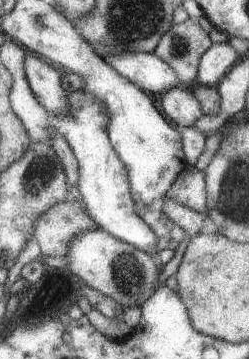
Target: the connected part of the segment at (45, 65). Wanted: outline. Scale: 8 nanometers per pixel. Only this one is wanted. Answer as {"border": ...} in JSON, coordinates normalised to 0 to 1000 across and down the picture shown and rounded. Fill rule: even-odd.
{"border":[[[112,148],[92,167],[96,201],[149,281],[201,320],[245,315],[273,290],[277,259],[253,248],[253,201],[145,150]]]}

